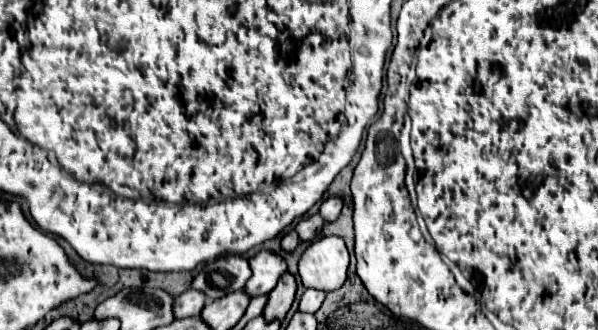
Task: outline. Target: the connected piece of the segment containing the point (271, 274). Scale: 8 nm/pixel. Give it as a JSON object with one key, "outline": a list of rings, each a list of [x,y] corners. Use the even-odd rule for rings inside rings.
{"outline":[[[260,250],[256,256],[250,258],[252,278],[246,284],[246,292],[250,296],[268,294],[270,288],[274,288],[280,280],[280,276],[286,272],[286,260],[270,250]]]}

